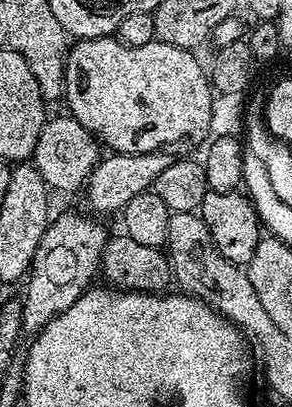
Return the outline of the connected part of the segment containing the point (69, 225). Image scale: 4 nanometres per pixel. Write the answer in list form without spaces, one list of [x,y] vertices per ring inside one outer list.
[[[62,213],[49,222],[24,281],[26,297],[21,298],[23,334],[37,333],[54,317],[72,307],[72,303],[76,303],[76,299],[80,299],[80,295],[95,284],[94,276],[99,276],[102,267],[108,232],[98,222],[101,220],[97,216],[89,216]]]

